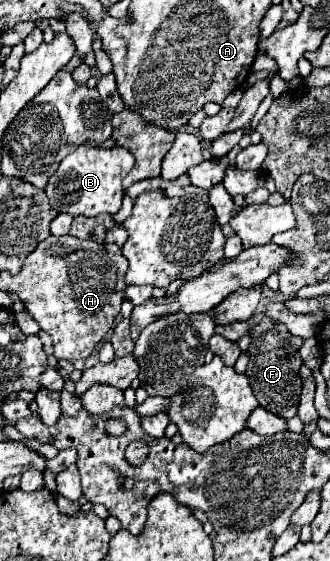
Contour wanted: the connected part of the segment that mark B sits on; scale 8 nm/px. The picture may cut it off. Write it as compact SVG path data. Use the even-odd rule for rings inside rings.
M81 145L79 149L73 149L59 163L59 169L53 173L51 181L47 181L45 193L47 193L53 209L57 209L61 213L69 213L73 217L75 215L95 217L101 213L115 215L121 207L121 197L123 197L121 181L133 165L135 165L135 159L125 147L101 149L101 147Z

